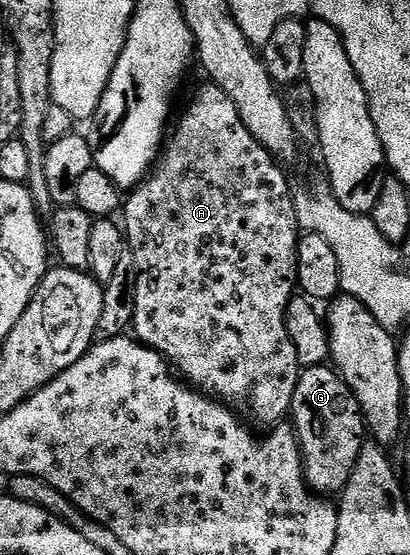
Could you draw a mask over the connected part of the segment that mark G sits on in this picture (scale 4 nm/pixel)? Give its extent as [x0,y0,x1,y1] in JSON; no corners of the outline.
[290,364,366,495]

